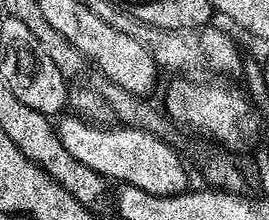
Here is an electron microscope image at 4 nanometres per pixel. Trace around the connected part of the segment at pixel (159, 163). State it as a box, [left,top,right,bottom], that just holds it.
[56,117,190,195]

